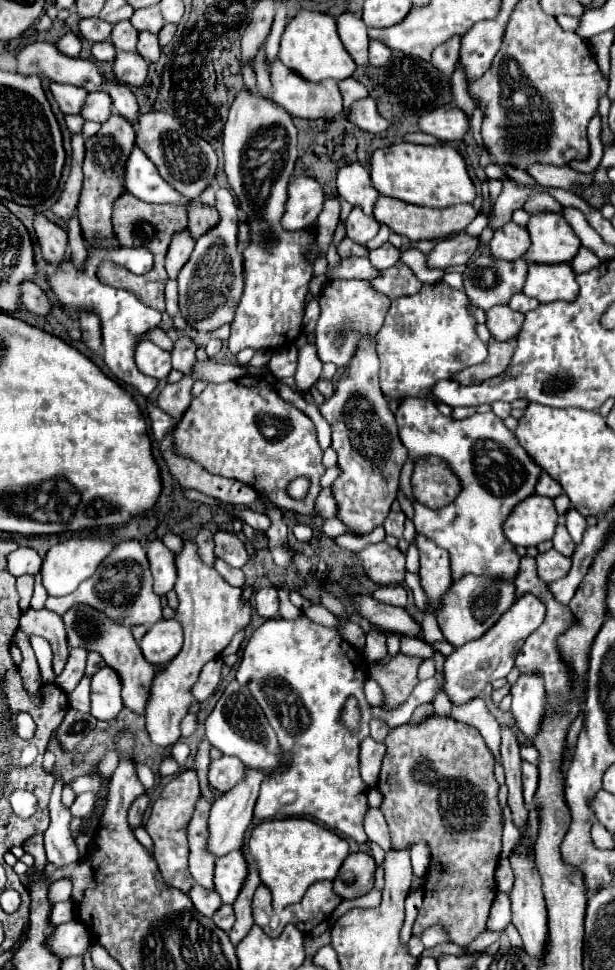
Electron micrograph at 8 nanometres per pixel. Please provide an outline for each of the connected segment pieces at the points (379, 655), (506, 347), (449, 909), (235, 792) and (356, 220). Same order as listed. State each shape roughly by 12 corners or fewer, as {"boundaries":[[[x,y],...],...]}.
{"boundaries":[[[369,632],[363,654],[373,662],[388,654],[385,634]],[[491,338],[487,360],[453,378],[479,384],[503,374],[517,346],[515,338]],[[391,728],[391,848],[431,852],[413,936],[465,946],[497,894],[503,810],[477,728]],[[263,772],[213,802],[207,850],[241,850]],[[351,210],[345,220],[347,236],[365,244],[379,232],[379,222]]]}

